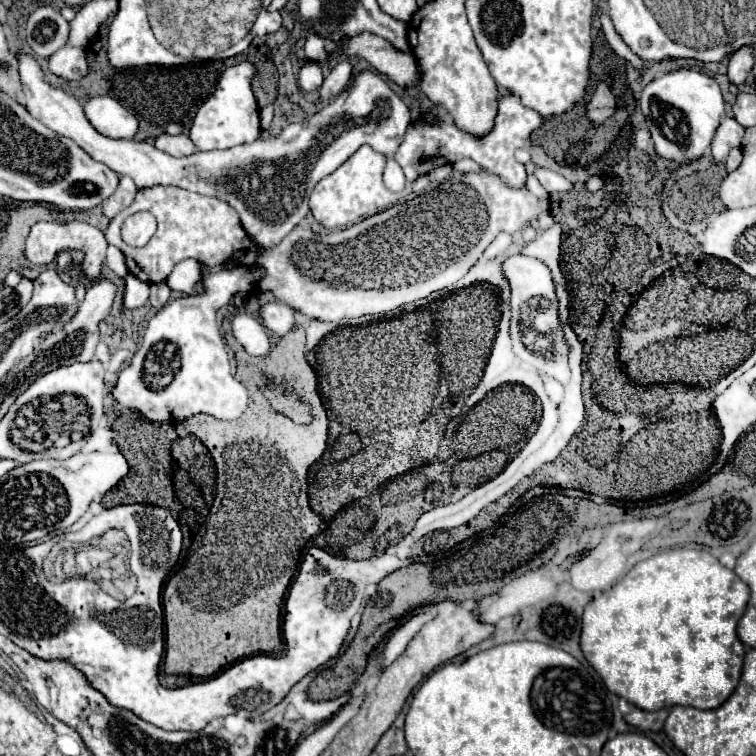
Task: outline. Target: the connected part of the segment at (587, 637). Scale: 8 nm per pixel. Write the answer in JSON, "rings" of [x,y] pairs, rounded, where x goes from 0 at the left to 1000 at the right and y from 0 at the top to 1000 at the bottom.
{"rings":[[[886,726],[841,745],[823,769],[775,800],[767,858],[804,914],[825,922],[844,938],[868,940],[892,933],[947,938],[979,901],[984,853],[974,840],[974,827],[987,806],[989,787],[989,774],[937,729]]]}

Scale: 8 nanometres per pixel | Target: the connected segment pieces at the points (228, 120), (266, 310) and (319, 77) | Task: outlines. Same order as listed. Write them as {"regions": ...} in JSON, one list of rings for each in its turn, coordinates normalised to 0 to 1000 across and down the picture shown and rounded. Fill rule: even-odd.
{"regions":[[[[317,83],[294,99],[280,128],[262,144],[257,155],[257,165],[251,171],[251,184],[262,200],[280,197],[304,197],[320,189],[333,189],[344,181],[344,142],[333,123],[331,107],[336,99],[333,83]]],[[[352,401],[347,403],[344,409],[344,417],[347,417],[347,427],[360,438],[365,440],[368,446],[378,443],[394,425],[392,425],[392,411],[373,403],[373,401]]],[[[405,83],[399,91],[397,91],[397,99],[394,99],[394,110],[397,110],[397,118],[405,120],[405,123],[413,123],[418,120],[429,107],[429,99],[426,99],[426,91],[423,86],[415,86],[415,83]]]]}

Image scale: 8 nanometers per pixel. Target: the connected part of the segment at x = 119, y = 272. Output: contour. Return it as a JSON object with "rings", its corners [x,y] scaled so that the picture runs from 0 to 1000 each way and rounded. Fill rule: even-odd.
{"rings":[[[143,327],[143,335],[140,335],[140,348],[143,353],[151,358],[153,365],[165,368],[171,361],[165,340],[161,337],[161,332],[156,327]]]}

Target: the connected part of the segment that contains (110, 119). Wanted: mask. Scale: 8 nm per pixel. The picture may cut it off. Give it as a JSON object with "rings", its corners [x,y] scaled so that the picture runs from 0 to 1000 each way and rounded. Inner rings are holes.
{"rings":[[[124,128],[111,139],[122,168],[146,184],[177,184],[183,157],[148,128]]]}

